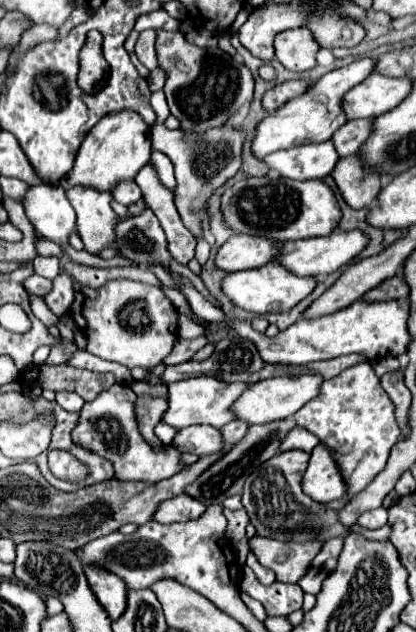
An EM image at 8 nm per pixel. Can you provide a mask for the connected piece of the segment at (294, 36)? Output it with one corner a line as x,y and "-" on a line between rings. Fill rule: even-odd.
307,28
285,30
277,36
275,42
275,58
293,72
309,70
317,64
315,56
319,52
319,42
315,40
313,32

